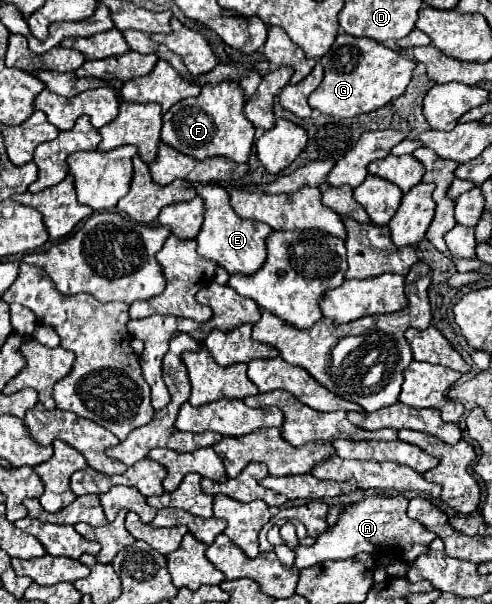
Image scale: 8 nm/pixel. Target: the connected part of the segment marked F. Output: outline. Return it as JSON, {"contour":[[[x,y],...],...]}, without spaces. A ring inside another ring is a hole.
{"contour":[[[220,82],[216,86],[206,84],[196,98],[186,98],[182,104],[174,104],[166,114],[164,114],[164,124],[162,124],[162,142],[170,144],[178,152],[184,152],[188,156],[194,156],[198,160],[204,160],[206,156],[226,156],[234,162],[246,162],[250,148],[254,144],[254,126],[250,120],[246,120],[244,112],[244,94],[238,82]]]}

